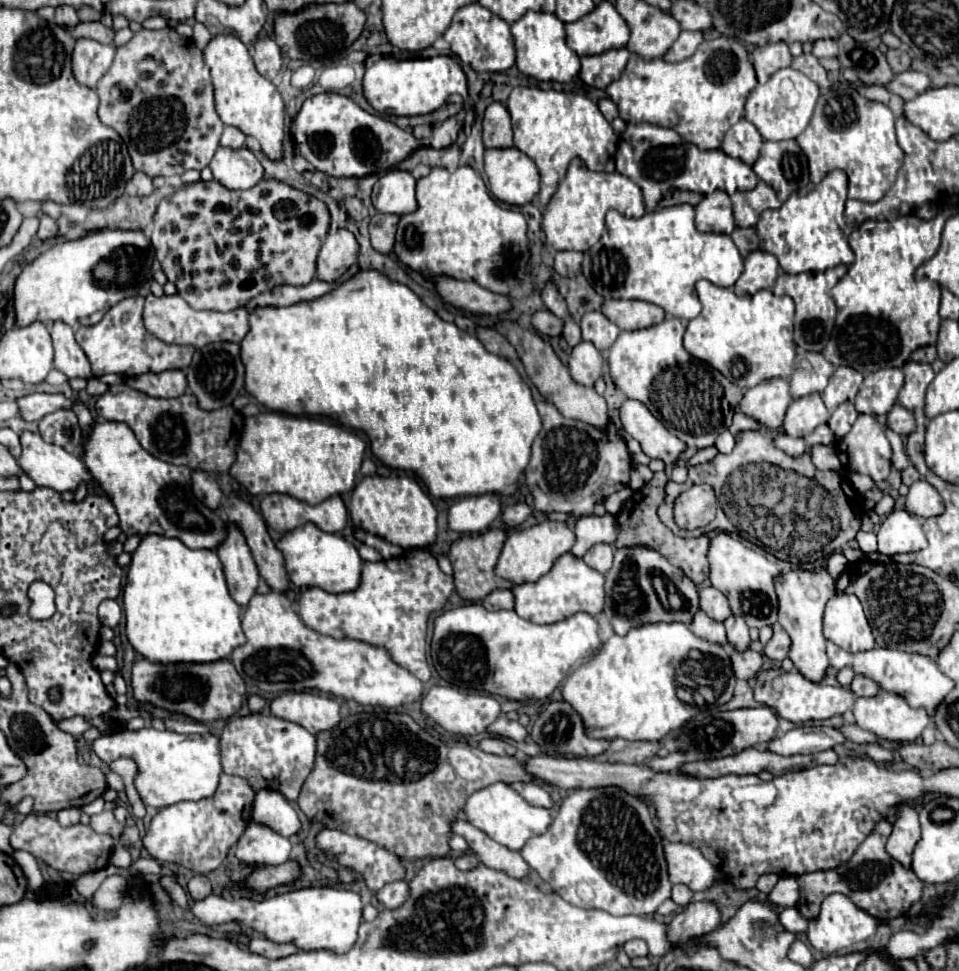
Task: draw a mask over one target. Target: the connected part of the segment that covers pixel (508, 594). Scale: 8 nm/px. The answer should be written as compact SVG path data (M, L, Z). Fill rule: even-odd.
M493 591L483 599L485 609L513 609L513 591Z

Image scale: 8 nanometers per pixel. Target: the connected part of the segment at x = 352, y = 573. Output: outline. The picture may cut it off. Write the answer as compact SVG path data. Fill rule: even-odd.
M305 523L277 541L277 549L285 557L285 569L297 587L321 587L329 593L353 591L361 579L361 557L357 549L337 533L325 533L315 523Z

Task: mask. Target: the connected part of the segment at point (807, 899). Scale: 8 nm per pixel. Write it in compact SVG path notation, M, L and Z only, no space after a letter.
M881 819L873 827L873 831L867 835L867 839L857 847L857 851L853 853L853 857L849 861L845 861L839 867L829 869L829 871L797 875L797 883L799 883L797 911L805 919L813 919L813 917L817 917L819 907L827 895L843 893L859 909L867 911L871 917L875 917L879 921L903 917L909 911L909 907L921 899L923 883L913 875L911 869L903 867L899 861L895 861L887 855L885 841L887 841L889 833L891 833L891 823L887 819Z

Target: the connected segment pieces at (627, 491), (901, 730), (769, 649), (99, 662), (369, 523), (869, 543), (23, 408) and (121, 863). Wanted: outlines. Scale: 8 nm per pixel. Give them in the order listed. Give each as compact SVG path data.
M625 487L625 489L609 495L609 497L603 501L603 505L607 507L607 511L609 511L611 515L615 515L615 513L619 513L621 505L623 505L631 495L633 495L633 489L631 489L631 487Z
M879 691L877 697L869 697L869 699L859 697L853 705L853 715L855 715L857 727L875 733L881 739L893 739L899 743L915 741L921 735L921 731L931 723L925 709L913 709L901 697L897 697L893 693L885 693L885 691Z
M775 625L771 641L765 645L765 655L773 661L783 661L787 653L789 653L789 635L779 625Z
M95 655L93 657L93 665L103 671L103 669L109 669L109 671L117 671L117 663L115 663L115 657L105 657L105 655Z
M363 477L353 489L349 513L355 527L379 535L403 549L429 547L437 535L437 509L411 477Z
M859 531L855 537L859 548L865 553L869 554L877 551L877 537L875 533L865 533Z
M31 393L17 399L19 415L25 421L39 421L47 413L53 413L57 409L71 409L73 401L65 395L49 395L49 393Z
M115 843L113 853L111 853L111 863L117 865L117 867L129 867L131 865L131 855L129 855L129 851L127 851L125 845Z

